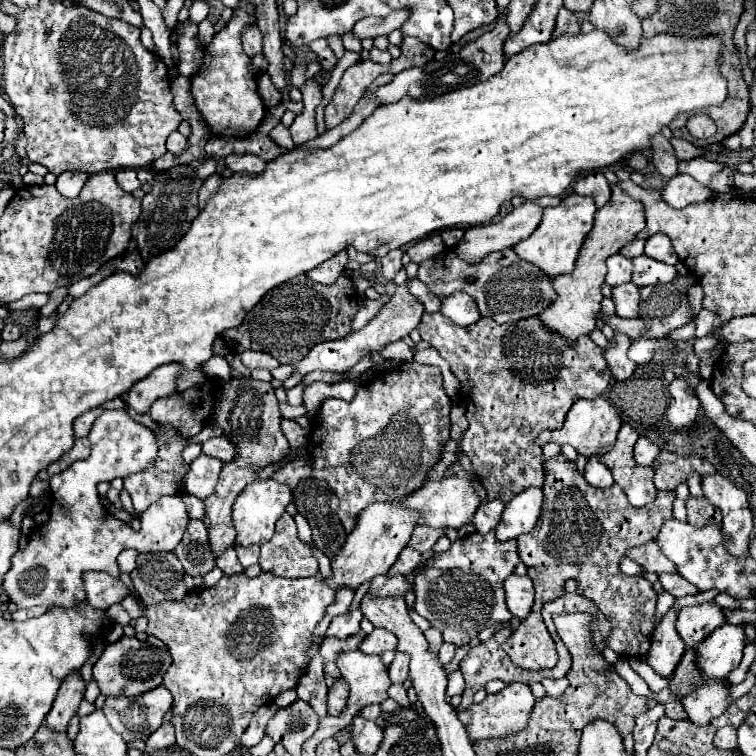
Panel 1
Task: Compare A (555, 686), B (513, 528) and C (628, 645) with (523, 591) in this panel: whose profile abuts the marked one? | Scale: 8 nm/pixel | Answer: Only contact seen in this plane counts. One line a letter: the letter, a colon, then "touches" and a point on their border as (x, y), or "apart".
A: apart
B: apart
C: touches (534, 595)

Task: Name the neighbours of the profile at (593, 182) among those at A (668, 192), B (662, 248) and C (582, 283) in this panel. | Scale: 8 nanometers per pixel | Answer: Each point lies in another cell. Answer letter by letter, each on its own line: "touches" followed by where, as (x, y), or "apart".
A: apart
B: apart
C: touches (609, 199)

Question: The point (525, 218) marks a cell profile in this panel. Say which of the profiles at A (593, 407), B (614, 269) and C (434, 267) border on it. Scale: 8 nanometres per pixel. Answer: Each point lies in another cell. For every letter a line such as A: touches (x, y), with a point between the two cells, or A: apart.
A: apart
B: apart
C: touches (482, 258)

